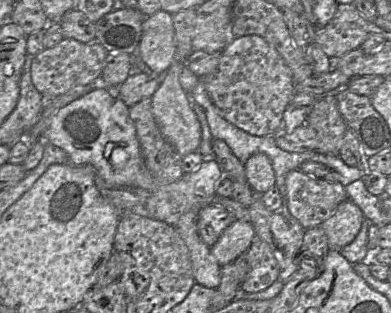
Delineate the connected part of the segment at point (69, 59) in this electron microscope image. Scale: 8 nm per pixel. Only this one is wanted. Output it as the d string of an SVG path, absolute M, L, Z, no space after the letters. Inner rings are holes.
M64 38L56 46L44 49L33 57L31 79L35 88L43 94L63 95L76 86L99 85L108 52L97 41L82 43Z

